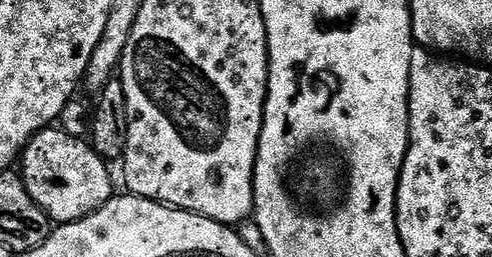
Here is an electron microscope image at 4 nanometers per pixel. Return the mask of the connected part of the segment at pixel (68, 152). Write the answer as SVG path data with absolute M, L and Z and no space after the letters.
M52 126L37 133L21 153L21 179L29 198L45 210L56 225L71 224L74 220L93 214L111 201L111 172L108 161L102 160L86 139L62 132Z

